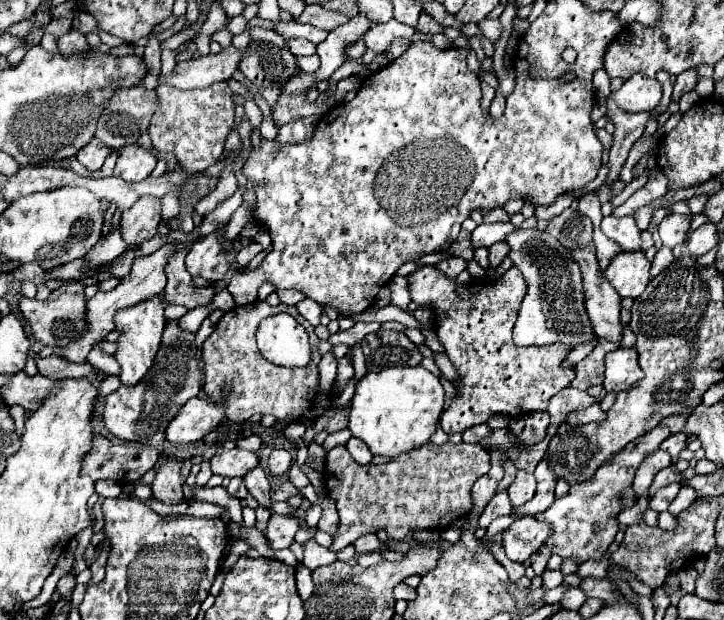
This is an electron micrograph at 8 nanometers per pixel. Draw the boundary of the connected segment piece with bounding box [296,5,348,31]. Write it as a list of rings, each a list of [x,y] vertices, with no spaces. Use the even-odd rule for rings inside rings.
[[[308,5],[296,21],[298,23],[310,23],[310,25],[314,25],[318,29],[324,29],[324,31],[332,31],[332,29],[344,25],[348,21],[348,17],[342,15],[342,13],[326,11],[320,5]]]

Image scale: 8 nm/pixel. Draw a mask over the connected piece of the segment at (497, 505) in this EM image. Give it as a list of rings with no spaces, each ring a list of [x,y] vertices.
[[[502,491],[502,493],[496,493],[496,495],[490,499],[490,503],[488,503],[486,511],[482,513],[482,517],[478,519],[478,523],[480,523],[480,527],[488,527],[496,517],[508,515],[508,513],[512,513],[512,505],[510,505],[510,501],[508,501],[508,493]]]

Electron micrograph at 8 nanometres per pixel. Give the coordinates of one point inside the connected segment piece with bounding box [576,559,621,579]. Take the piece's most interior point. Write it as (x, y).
(589, 568)

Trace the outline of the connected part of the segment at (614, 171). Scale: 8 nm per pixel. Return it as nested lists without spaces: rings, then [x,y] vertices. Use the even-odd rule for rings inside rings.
[[[608,99],[608,115],[610,115],[610,121],[616,125],[616,131],[614,131],[614,141],[612,141],[610,159],[608,159],[608,177],[604,185],[618,181],[620,169],[628,157],[630,147],[642,137],[642,131],[646,129],[646,123],[654,117],[654,111],[626,113],[612,99]]]

